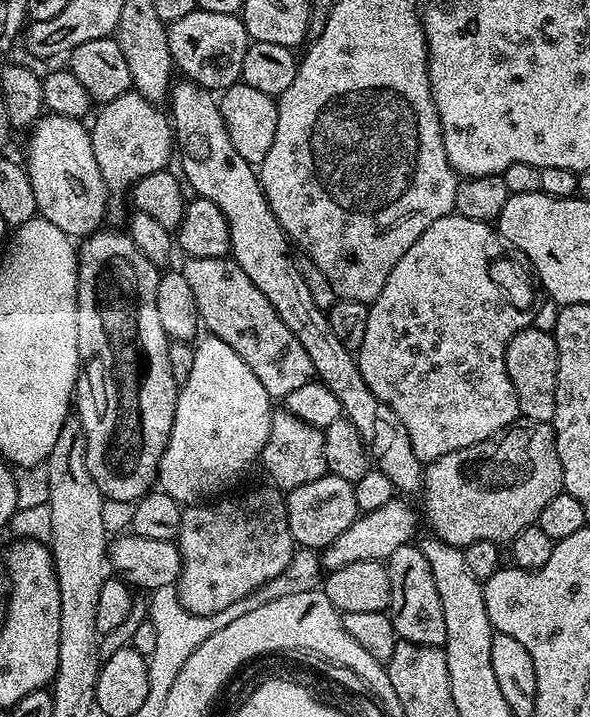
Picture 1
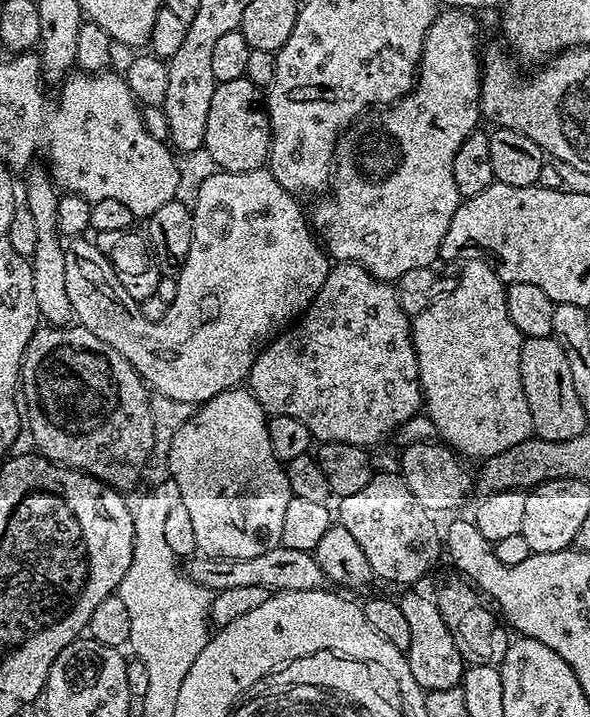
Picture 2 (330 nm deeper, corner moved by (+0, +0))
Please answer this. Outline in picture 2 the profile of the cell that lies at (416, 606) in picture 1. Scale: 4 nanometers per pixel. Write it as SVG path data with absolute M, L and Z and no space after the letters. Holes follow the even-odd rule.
M408 590L404 597L399 597L398 602L402 606L402 614L406 617L406 623L410 626L410 646L406 653L410 662L410 674L422 686L425 693L434 690L450 690L457 687L464 679L466 667L458 646L443 621L442 614L431 595L423 596L420 590Z

